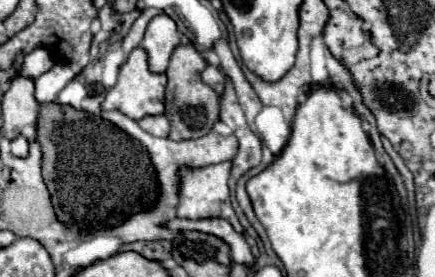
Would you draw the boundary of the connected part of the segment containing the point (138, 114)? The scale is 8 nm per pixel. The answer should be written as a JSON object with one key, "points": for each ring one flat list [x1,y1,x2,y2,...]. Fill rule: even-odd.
{"points":[[135,47,131,51,129,59,119,69,119,79,117,79,115,87,111,87,109,93,105,95,105,101,101,107,103,109,117,109,133,121,141,121,143,117,149,117,149,115,165,115,165,107,163,107,165,85,167,85,165,73,153,73,149,69,147,51,143,51,143,47]]}

